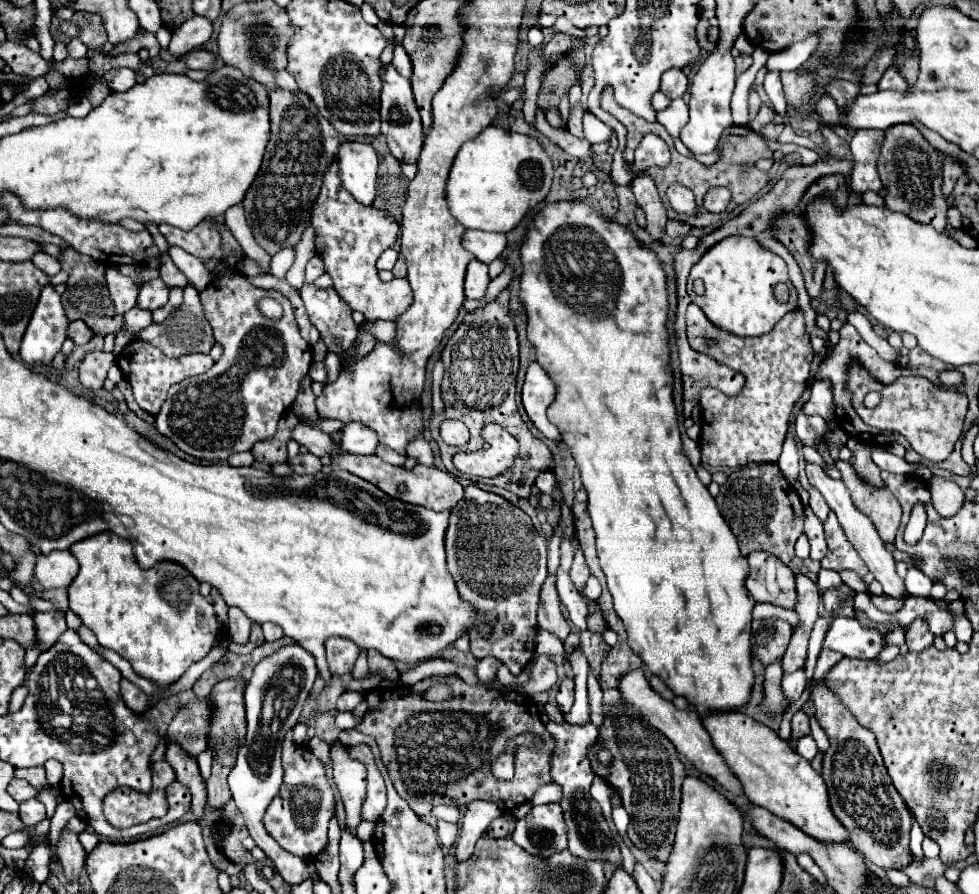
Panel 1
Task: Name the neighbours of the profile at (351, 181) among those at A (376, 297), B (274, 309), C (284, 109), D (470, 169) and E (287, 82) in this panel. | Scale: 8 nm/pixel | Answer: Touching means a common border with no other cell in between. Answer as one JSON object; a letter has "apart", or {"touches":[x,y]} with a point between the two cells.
{"A":{"touches":[348,190]},"B":"apart","C":{"touches":[338,149]},"D":"apart","E":"apart"}

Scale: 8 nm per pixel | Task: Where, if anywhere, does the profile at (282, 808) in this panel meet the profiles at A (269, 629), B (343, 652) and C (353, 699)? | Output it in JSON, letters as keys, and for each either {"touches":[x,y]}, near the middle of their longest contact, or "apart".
{"A":"apart","B":"apart","C":"apart"}

